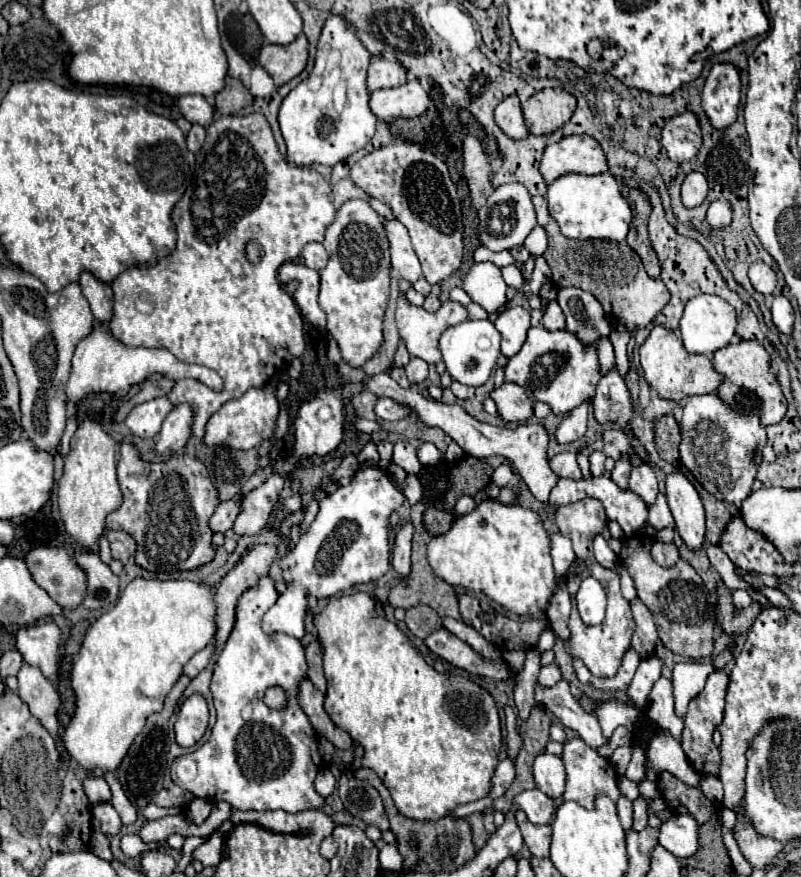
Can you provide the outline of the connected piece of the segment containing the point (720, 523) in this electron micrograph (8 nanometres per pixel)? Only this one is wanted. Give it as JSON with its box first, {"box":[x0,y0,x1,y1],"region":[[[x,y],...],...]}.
{"box":[690,478,738,544],"region":[[[690,478],[690,482],[696,486],[700,498],[702,498],[702,504],[704,504],[704,510],[706,510],[706,542],[710,544],[718,544],[722,532],[724,532],[724,526],[738,514],[738,508],[724,502],[724,500],[718,500],[714,498],[712,494],[708,494],[694,478]]]}

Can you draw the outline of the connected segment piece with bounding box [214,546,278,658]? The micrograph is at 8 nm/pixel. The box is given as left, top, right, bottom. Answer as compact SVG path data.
M256 546L234 566L220 582L216 590L216 654L218 658L222 646L226 644L228 634L234 628L234 614L238 598L252 586L258 584L270 570L270 564L276 560L278 552L274 546Z

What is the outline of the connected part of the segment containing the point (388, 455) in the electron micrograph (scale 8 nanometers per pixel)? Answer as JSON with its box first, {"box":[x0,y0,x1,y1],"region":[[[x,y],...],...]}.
{"box":[376,441,393,469],"region":[[[379,441],[376,447],[380,455],[378,466],[387,469],[392,463],[393,445],[389,441]]]}

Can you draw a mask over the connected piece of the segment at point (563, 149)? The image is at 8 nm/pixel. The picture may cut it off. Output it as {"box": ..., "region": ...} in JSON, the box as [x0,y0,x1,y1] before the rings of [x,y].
{"box":[540,134,608,184],"region":[[[574,134],[562,138],[560,142],[544,150],[540,174],[546,180],[546,184],[552,184],[556,178],[572,172],[576,174],[608,172],[606,156],[602,154],[602,148],[594,138],[586,134]]]}

